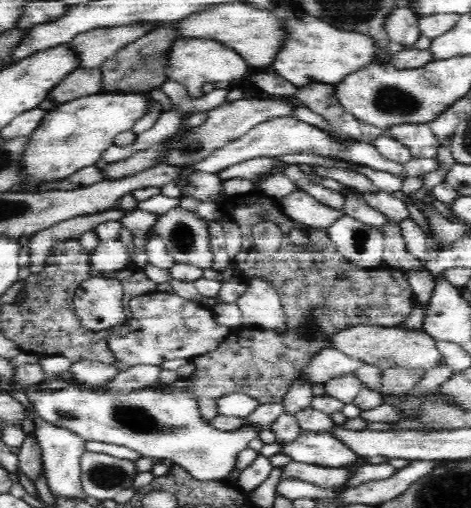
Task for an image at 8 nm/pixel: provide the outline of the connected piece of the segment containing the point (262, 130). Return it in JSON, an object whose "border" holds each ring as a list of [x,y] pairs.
{"border":[[[294,117],[274,118],[264,123],[259,123],[259,125],[255,125],[245,135],[230,141],[223,147],[218,147],[209,157],[191,164],[189,168],[195,172],[217,175],[222,170],[231,167],[231,165],[239,161],[245,161],[245,159],[259,156],[275,158],[287,153],[315,153],[326,157],[338,157],[361,166],[373,167],[373,169],[377,169],[378,171],[385,171],[402,178],[405,177],[403,164],[383,157],[371,142],[357,141],[357,143],[348,143],[347,141],[338,141],[338,139],[333,139],[332,135],[329,135],[326,131],[303,123],[303,121],[298,121]]]}

